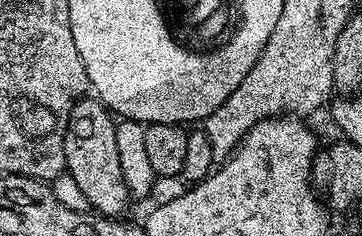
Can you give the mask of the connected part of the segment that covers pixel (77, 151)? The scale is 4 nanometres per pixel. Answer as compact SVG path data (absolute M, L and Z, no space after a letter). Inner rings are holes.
M80 98L71 105L67 123L63 129L63 149L65 150L66 175L81 186L88 205L98 215L112 218L122 217L127 208L129 193L119 162L116 121L107 107L98 99ZM112 120L112 121L111 121Z

